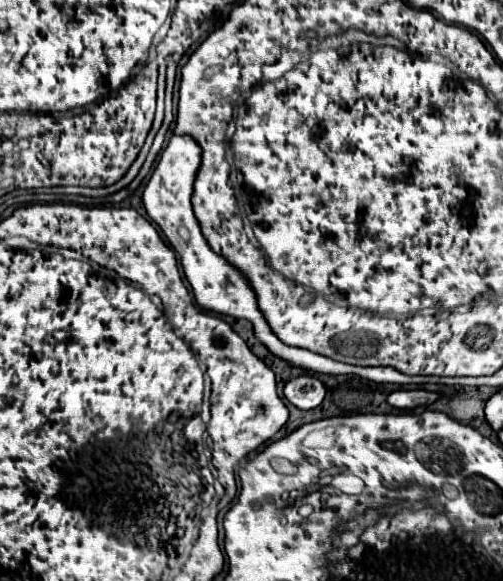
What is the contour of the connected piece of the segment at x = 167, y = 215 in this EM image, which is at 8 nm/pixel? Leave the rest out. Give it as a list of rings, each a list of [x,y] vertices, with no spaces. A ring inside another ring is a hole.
[[[173,135],[167,143],[167,147],[163,149],[157,167],[145,187],[143,193],[143,203],[147,209],[147,215],[161,227],[163,235],[167,237],[167,241],[171,243],[171,247],[179,253],[181,257],[181,265],[185,271],[187,281],[193,287],[195,299],[203,309],[209,311],[217,311],[217,313],[225,313],[231,317],[241,317],[253,323],[255,327],[255,335],[261,343],[265,343],[269,347],[269,351],[281,359],[287,359],[293,367],[301,367],[305,371],[311,373],[331,373],[331,375],[369,375],[371,381],[375,383],[397,383],[397,385],[423,385],[425,381],[429,383],[429,379],[433,381],[433,377],[409,377],[403,375],[391,367],[357,367],[357,365],[347,365],[347,363],[339,363],[333,359],[327,359],[323,355],[311,353],[303,347],[291,347],[285,345],[279,337],[275,337],[275,333],[271,331],[271,327],[267,327],[267,321],[263,319],[263,313],[259,311],[257,299],[255,299],[255,291],[251,289],[247,277],[233,265],[229,265],[229,261],[225,261],[221,255],[217,255],[209,243],[205,241],[201,227],[197,223],[197,217],[193,215],[193,207],[191,207],[191,195],[193,195],[193,183],[197,177],[197,169],[201,165],[201,147],[197,145],[197,141],[191,135]]]

